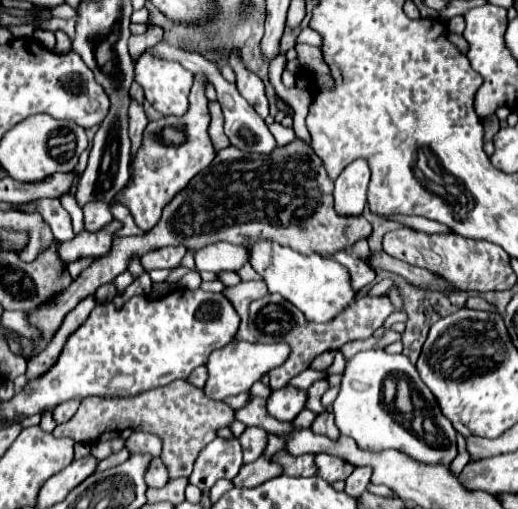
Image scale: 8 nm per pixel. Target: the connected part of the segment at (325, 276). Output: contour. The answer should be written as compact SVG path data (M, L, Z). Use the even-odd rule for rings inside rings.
M269 240L249 244L247 248L251 250L249 262L267 282L269 292L281 294L285 300L295 304L311 322L329 322L337 318L337 314L347 310L357 296L357 290L353 290L351 286L347 268L343 268L333 258L321 258L321 254L305 256L291 250L289 246L281 246Z

